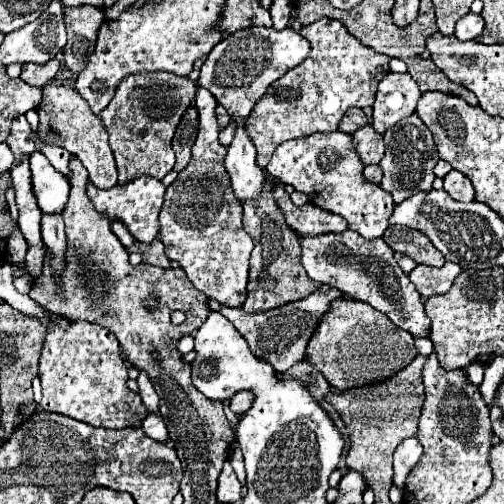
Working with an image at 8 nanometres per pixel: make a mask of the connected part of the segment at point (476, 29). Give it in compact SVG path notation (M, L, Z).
M468 13L466 17L462 17L458 23L456 23L456 29L454 29L454 37L460 39L460 41L470 41L470 39L476 39L484 29L484 19L482 15L474 15L474 13Z

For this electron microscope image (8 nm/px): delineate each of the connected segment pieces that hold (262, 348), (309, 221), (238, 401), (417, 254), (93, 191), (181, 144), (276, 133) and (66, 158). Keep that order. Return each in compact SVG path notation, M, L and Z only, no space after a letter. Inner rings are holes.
M322 285L318 291L310 293L308 297L304 297L300 301L286 303L282 307L276 307L272 311L264 311L264 313L246 313L242 307L234 307L234 309L222 307L218 301L212 301L212 299L208 299L208 309L222 313L236 327L236 331L248 341L250 351L258 359L274 365L274 371L278 375L282 375L294 363L304 359L306 345L308 345L308 341L310 341L310 337L312 337L312 333L318 325L318 319L328 311L330 303L338 297L342 297L342 293L338 289L332 289L330 285Z
M274 183L274 199L284 213L288 227L298 235L318 235L318 233L348 229L348 223L340 215L332 215L326 209L318 209L312 203L304 207L296 207L290 201L290 195L284 191L282 183Z
M238 391L232 397L232 401L230 401L230 409L234 413L238 413L238 415L244 415L250 409L252 401L254 401L254 393L250 393L250 391Z
M390 225L384 233L384 241L394 251L400 251L400 253L412 257L418 265L442 267L446 261L444 255L432 245L432 241L416 229L406 229L402 225Z
M136 177L132 181L128 181L126 185L114 185L106 191L98 189L88 181L88 197L94 203L94 207L98 209L98 213L106 215L110 221L120 221L126 225L126 229L130 231L130 235L134 235L134 239L138 243L150 243L156 239L158 231L160 231L160 223L158 223L158 213L162 207L162 199L164 199L164 191L166 187L162 185L162 181L158 181L156 177Z
M190 107L184 113L180 125L176 127L176 135L172 139L172 149L176 153L174 171L182 171L190 163L190 149L196 141L196 133L198 133L198 111Z
M322 17L302 27L300 35L316 37L316 43L310 41L312 49L306 61L270 85L246 123L246 131L258 151L256 161L260 169L268 165L280 143L306 137L314 131L334 131L350 107L372 105L378 83L390 73L390 57L380 55L356 41L356 37L352 37L336 19Z
M48 147L44 151L44 155L54 165L54 169L58 169L64 177L70 179L70 153L66 153L66 149L62 149L62 147Z

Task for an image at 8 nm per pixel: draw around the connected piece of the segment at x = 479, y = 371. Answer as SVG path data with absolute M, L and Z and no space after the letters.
M472 363L470 367L464 369L464 373L466 373L466 379L468 379L472 385L480 385L480 383L482 383L482 375L484 375L484 365Z

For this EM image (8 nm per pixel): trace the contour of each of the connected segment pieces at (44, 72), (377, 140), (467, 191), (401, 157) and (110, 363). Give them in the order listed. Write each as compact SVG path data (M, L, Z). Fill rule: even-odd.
M58 59L50 61L48 65L30 65L30 63L26 63L26 65L22 67L20 79L22 79L24 83L32 85L32 87L40 87L40 89L42 89L48 81L52 81L52 79L54 79L54 75L56 75L58 67L60 67Z
M364 125L362 129L358 129L354 135L352 135L352 141L354 141L354 147L356 147L356 153L360 155L360 161L364 165L370 165L370 163L378 163L382 159L382 153L384 153L384 145L382 145L382 135L378 135L372 125Z
M450 171L446 177L444 177L444 191L456 199L456 201L462 201L462 203L470 203L474 201L474 189L472 189L472 183L466 175L462 175L460 171Z
M416 113L392 125L384 133L384 145L386 145L386 153L384 153L384 159L380 161L384 177L380 181L380 187L392 195L396 205L406 201L414 193L432 189L432 181L436 177L434 165L438 163L438 153L436 153L436 145L434 145L430 129L420 121Z
M54 319L48 325L46 339L42 343L42 353L38 361L38 377L42 381L42 401L40 405L46 411L60 413L78 421L84 421L92 427L102 429L124 429L124 427L142 427L148 411L142 405L140 397L128 387L128 367L122 357L118 339L114 333L86 321L70 321L70 327L62 329Z

